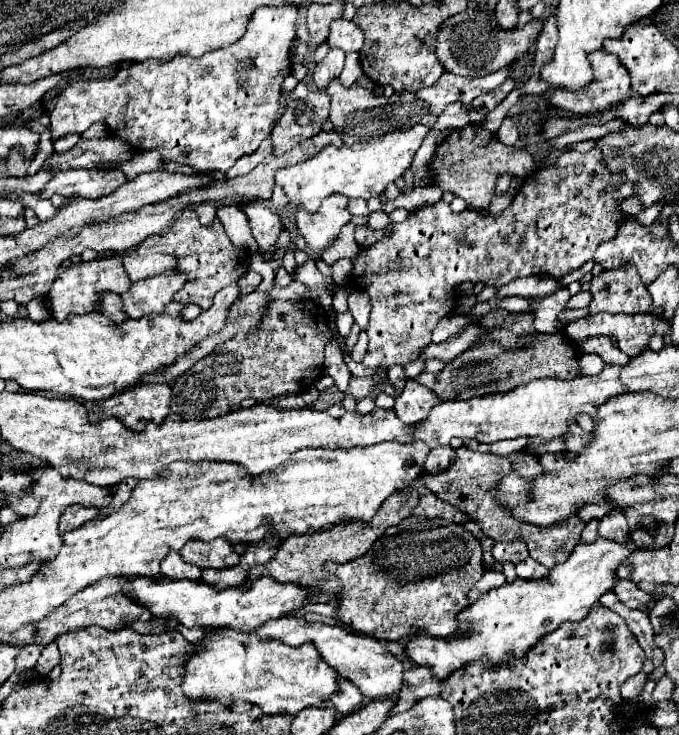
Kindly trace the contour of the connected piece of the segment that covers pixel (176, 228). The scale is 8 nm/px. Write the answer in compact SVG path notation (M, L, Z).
M185 210L161 234L171 238L171 244L175 248L175 254L171 254L171 256L175 256L179 260L177 270L187 274L185 288L181 288L175 294L175 300L181 302L181 304L195 302L203 310L209 310L209 306L213 304L215 294L223 286L227 286L229 282L239 280L249 268L249 252L245 248L237 248L237 246L231 244L231 240L227 238L227 234L225 234L219 220L215 220L211 226L201 226L197 214L193 210Z

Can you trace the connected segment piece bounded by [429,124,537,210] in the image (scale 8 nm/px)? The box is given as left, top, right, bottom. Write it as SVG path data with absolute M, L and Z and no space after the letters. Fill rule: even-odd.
M467 124L463 128L449 130L429 164L431 186L461 196L471 210L487 210L491 198L495 196L495 184L499 176L529 176L535 168L535 160L529 152L503 144L483 124Z

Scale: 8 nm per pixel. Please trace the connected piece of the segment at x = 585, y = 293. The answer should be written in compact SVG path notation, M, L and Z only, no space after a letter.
M581 290L579 294L571 296L567 308L587 308L589 302L591 302L591 292L589 290Z

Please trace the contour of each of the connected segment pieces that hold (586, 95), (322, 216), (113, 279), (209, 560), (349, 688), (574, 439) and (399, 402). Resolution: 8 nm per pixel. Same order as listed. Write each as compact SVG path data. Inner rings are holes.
M599 50L599 52L593 52L589 54L589 62L593 66L593 82L589 84L589 88L585 88L583 92L567 92L567 90L553 90L551 94L551 104L557 106L557 108L563 108L575 116L583 116L583 114L601 114L605 112L607 108L619 104L629 92L631 92L631 86L629 86L629 74L625 70L625 66L617 60L615 54L609 54L605 50Z
M333 194L323 200L319 212L311 214L305 210L297 210L295 224L301 232L301 236L307 240L307 246L311 250L323 250L329 242L333 242L341 228L351 222L351 214L347 210L349 198L341 194Z
M113 254L105 258L97 258L91 262L79 262L79 264L69 264L59 270L47 300L51 304L51 316L57 318L57 322L63 322L69 314L89 314L89 312L99 312L101 308L101 296L105 292L113 294L123 294L133 286L129 274L125 272L123 266L123 256Z
M217 538L213 542L187 542L179 554L185 562L197 564L199 568L229 568L239 564L239 554L233 550L233 546Z
M339 680L339 692L333 694L331 702L333 702L337 714L345 716L345 714L351 714L351 712L359 710L361 704L363 704L363 698L365 696L361 694L361 690L353 682Z
M571 422L569 430L563 434L563 440L565 440L565 450L567 452L579 452L581 446L585 444L589 436L585 434L585 430L577 424L577 422Z
M407 380L405 390L401 396L395 398L395 412L405 424L415 424L425 420L431 408L439 402L437 394L429 390L427 386L421 386L417 380Z

